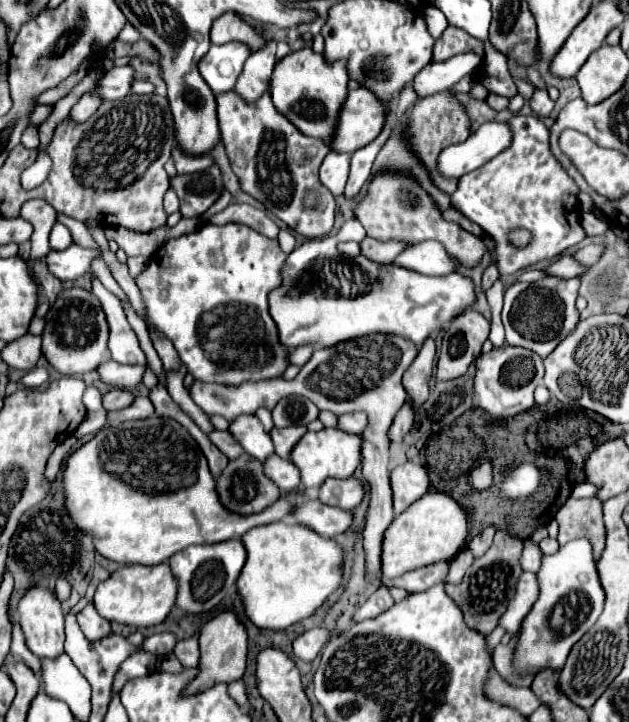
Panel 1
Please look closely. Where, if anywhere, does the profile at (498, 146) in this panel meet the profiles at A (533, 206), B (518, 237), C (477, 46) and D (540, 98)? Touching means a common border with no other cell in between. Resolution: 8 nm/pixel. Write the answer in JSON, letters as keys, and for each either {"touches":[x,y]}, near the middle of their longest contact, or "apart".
{"A":{"touches":[495,155]},"B":"apart","C":"apart","D":"apart"}

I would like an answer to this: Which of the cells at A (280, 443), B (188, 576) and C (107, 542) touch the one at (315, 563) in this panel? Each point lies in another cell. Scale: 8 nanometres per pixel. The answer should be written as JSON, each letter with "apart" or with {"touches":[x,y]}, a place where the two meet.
{"A":"apart","B":{"touches":[243,565]},"C":{"touches":[262,524]}}

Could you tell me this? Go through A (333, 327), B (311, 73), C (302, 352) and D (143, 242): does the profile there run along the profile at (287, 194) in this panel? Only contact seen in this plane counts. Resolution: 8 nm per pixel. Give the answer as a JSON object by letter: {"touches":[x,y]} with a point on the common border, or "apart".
{"A":{"touches":[314,237]},"B":{"touches":[290,121]},"C":"apart","D":"apart"}

